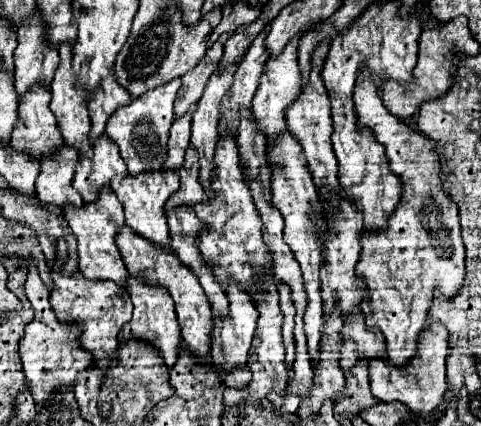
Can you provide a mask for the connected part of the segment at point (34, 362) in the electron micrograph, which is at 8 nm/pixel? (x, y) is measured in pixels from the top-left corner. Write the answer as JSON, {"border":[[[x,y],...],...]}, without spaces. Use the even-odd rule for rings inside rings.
{"border":[[[30,264],[30,272],[26,278],[26,296],[32,302],[34,320],[26,326],[26,330],[24,330],[26,334],[20,340],[20,358],[22,358],[24,376],[30,382],[30,394],[34,398],[36,406],[42,408],[50,396],[60,392],[60,388],[72,386],[82,368],[92,366],[92,356],[90,356],[90,352],[86,352],[78,346],[80,330],[58,322],[58,318],[54,316],[54,310],[50,306],[50,292],[42,284],[36,264]]]}

